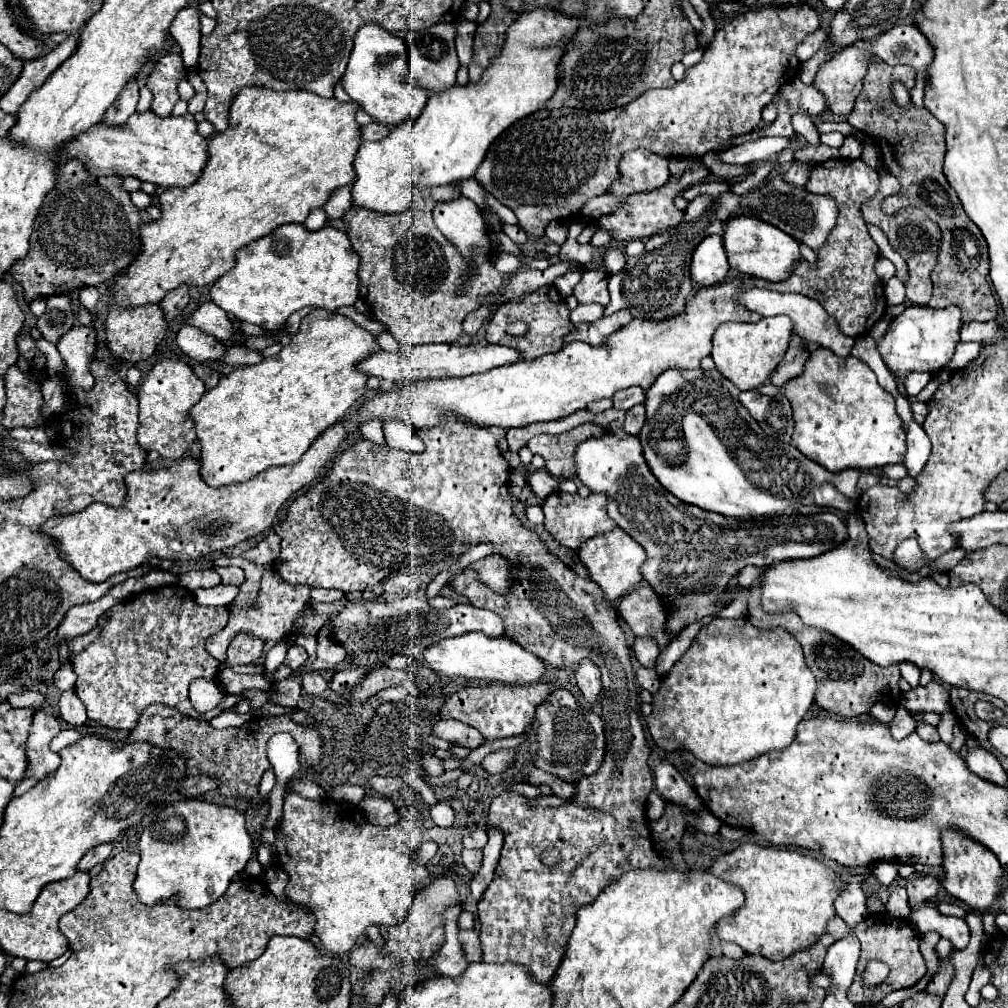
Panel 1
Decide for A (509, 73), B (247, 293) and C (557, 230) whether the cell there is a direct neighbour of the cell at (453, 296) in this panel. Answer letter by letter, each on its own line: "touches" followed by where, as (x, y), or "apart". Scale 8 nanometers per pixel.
A: touches (380, 213)
B: touches (358, 265)
C: apart

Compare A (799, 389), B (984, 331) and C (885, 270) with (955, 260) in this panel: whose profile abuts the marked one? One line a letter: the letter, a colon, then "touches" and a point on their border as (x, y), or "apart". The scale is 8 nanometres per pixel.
A: apart
B: touches (978, 321)
C: apart

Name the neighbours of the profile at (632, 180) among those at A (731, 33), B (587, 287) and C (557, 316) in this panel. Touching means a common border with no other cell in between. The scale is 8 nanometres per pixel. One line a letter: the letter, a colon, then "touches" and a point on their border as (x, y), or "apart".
A: touches (635, 149)
B: apart
C: apart

